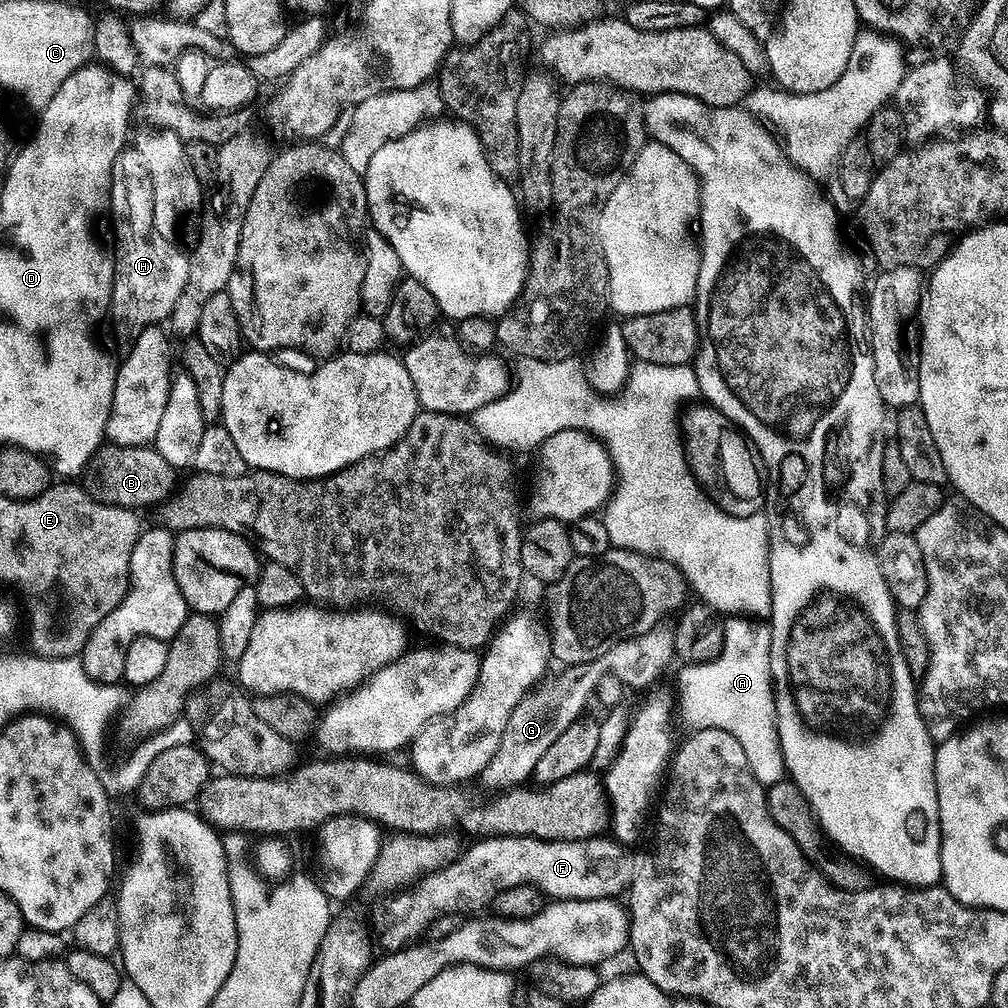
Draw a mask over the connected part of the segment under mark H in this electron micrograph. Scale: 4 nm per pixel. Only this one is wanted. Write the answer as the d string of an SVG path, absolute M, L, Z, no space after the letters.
M125 147L118 158L114 158L111 212L112 224L116 227L116 269L112 283L110 320L113 320L112 328L116 331L117 342L128 346L138 338L142 330L171 317L186 286L188 257L171 244L171 239L144 240L154 232L154 190L150 174L142 162L142 154L138 154L135 147Z

